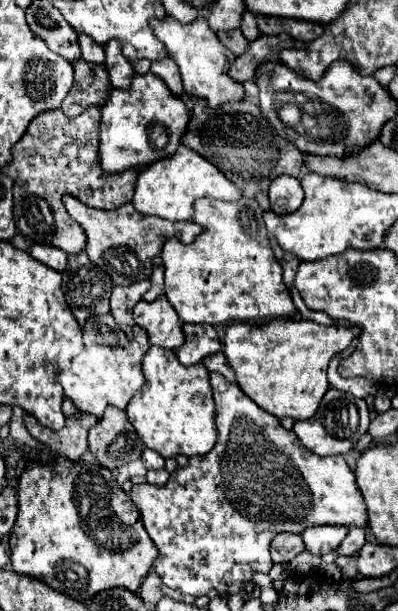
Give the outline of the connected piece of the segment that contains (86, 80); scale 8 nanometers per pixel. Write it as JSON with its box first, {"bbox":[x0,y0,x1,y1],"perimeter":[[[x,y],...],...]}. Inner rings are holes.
{"bbox":[62,59,110,117],"perimeter":[[[84,59],[72,61],[74,67],[74,85],[62,101],[62,111],[68,117],[80,115],[88,105],[102,105],[108,95],[110,79],[104,65],[86,63]]]}

